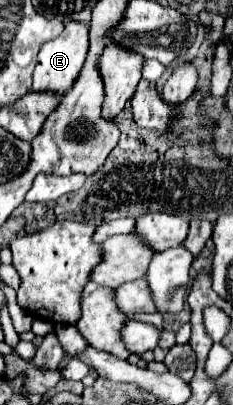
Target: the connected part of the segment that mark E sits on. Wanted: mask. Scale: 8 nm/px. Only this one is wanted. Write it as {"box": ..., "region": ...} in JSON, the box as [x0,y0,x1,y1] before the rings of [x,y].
{"box":[31,22,89,94],"region":[[[67,22],[65,30],[55,40],[49,40],[47,44],[43,44],[43,48],[39,50],[31,90],[33,92],[49,90],[49,92],[65,94],[73,86],[73,82],[77,80],[77,76],[83,68],[87,50],[89,50],[89,30],[87,30],[87,26],[83,26],[81,22]]]}

